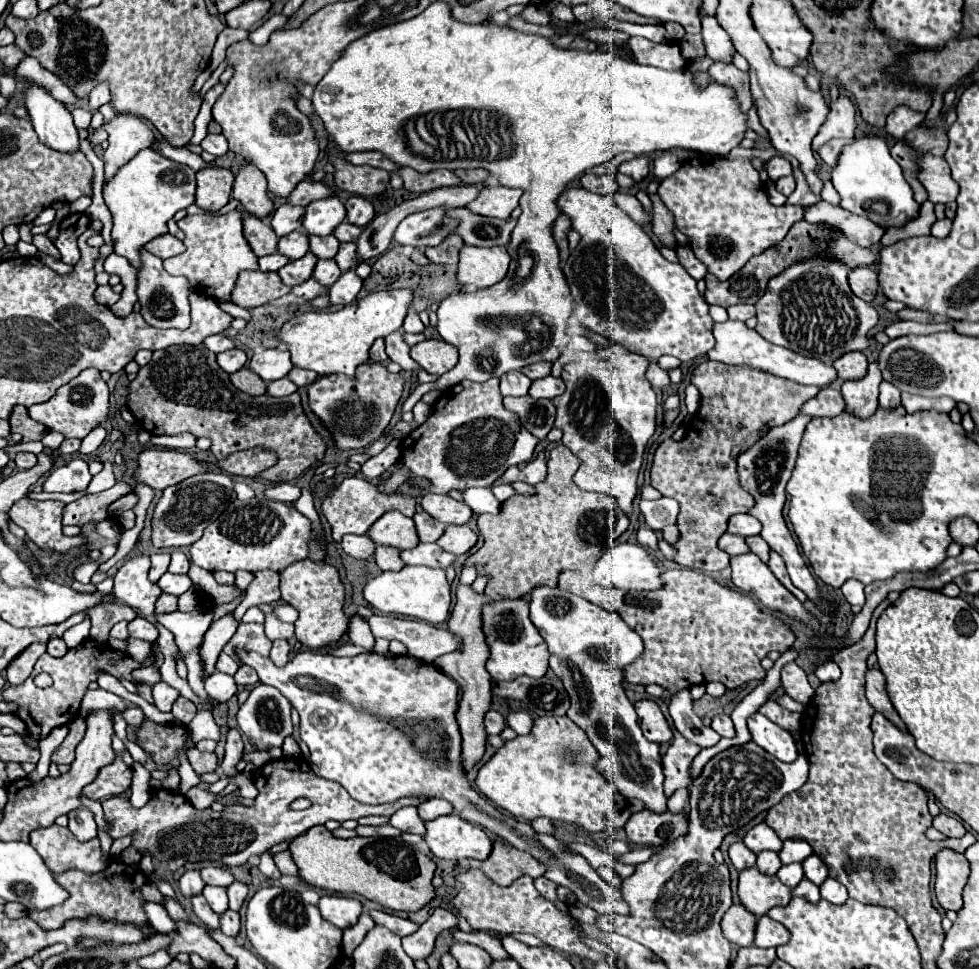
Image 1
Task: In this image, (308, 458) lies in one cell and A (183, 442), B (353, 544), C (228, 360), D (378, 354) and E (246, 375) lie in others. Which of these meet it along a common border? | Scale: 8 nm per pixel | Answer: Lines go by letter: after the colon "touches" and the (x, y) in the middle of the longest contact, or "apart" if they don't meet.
A: touches (176, 434)
B: apart
C: touches (219, 365)
D: apart
E: touches (240, 390)

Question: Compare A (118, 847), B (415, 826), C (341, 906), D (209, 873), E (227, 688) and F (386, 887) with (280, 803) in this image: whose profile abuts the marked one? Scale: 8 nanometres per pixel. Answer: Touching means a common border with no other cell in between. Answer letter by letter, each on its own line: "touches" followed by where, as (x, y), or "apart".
A: touches (125, 836)
B: touches (401, 807)
C: apart
D: touches (218, 865)
E: apart
F: touches (306, 830)

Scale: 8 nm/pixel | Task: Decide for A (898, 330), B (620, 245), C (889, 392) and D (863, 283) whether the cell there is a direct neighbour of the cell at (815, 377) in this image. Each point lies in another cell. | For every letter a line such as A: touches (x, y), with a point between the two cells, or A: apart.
A: apart
B: touches (714, 339)
C: apart
D: apart

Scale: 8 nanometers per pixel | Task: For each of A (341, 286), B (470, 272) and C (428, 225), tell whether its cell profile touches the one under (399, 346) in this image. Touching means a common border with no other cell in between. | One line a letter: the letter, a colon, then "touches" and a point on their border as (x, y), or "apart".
A: apart
B: apart
C: apart

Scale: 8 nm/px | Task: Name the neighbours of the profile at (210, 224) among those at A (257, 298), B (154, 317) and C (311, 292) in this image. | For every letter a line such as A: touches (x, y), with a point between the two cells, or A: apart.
A: touches (236, 278)
B: touches (177, 275)
C: apart

